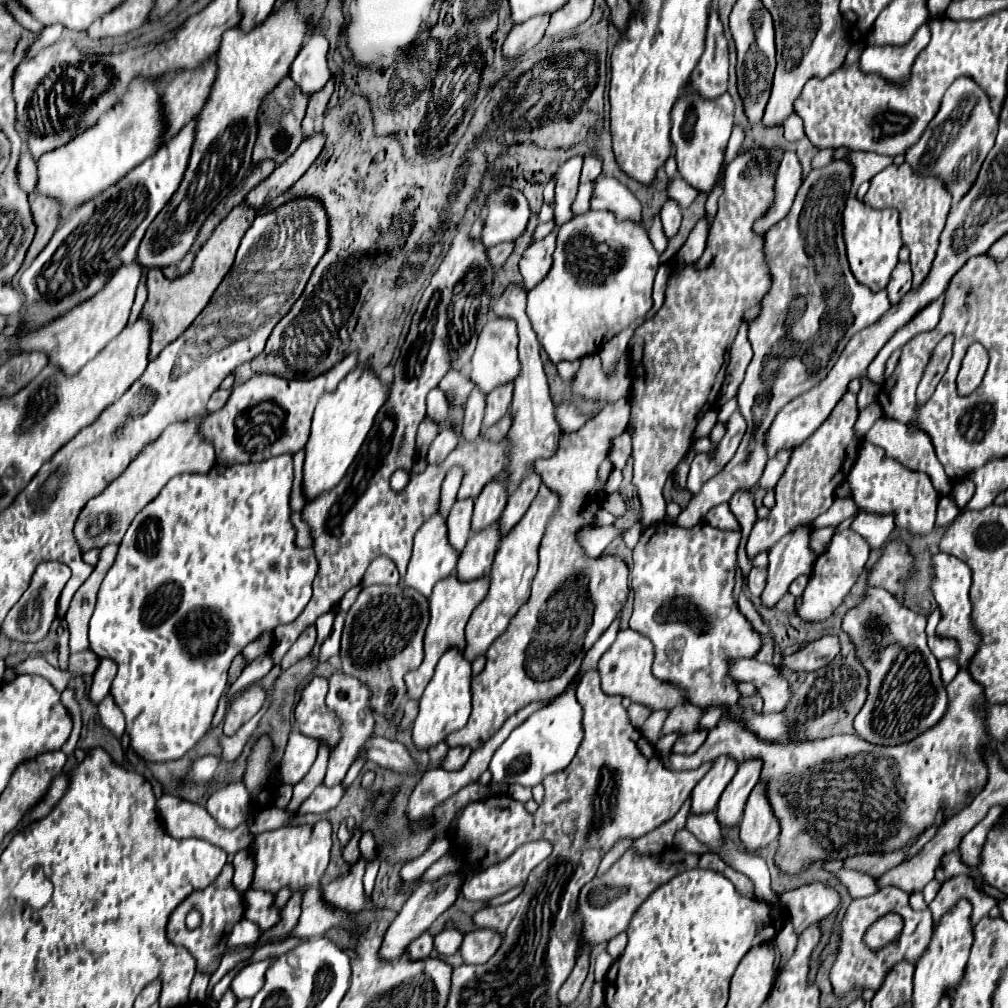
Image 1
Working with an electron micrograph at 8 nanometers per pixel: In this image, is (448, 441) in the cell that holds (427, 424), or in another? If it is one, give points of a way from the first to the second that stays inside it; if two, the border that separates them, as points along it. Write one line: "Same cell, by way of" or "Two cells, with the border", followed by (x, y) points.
Two cells, with the border (426, 459), (430, 445), (432, 444), (432, 441), (434, 441), (434, 439), (436, 439), (436, 437), (440, 434), (441, 428)

